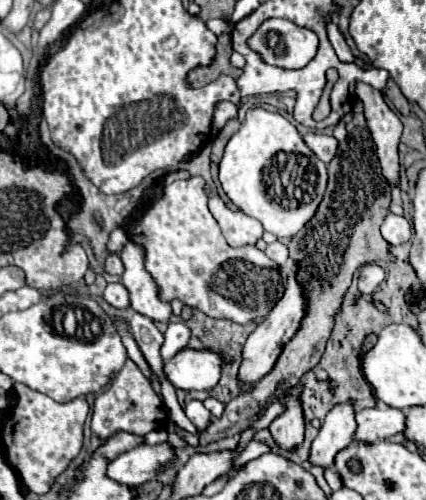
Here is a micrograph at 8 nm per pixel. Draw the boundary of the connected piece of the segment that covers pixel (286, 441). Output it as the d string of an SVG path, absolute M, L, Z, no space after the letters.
M297 384L291 388L281 400L285 402L285 412L273 420L269 426L269 432L273 436L273 442L283 450L297 450L303 444L303 410L299 406L299 394L303 390L303 384Z

